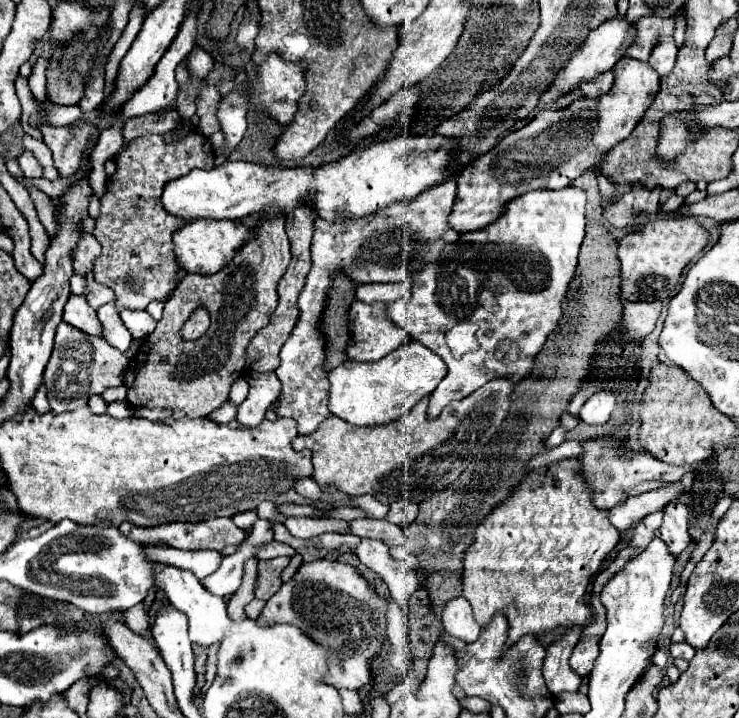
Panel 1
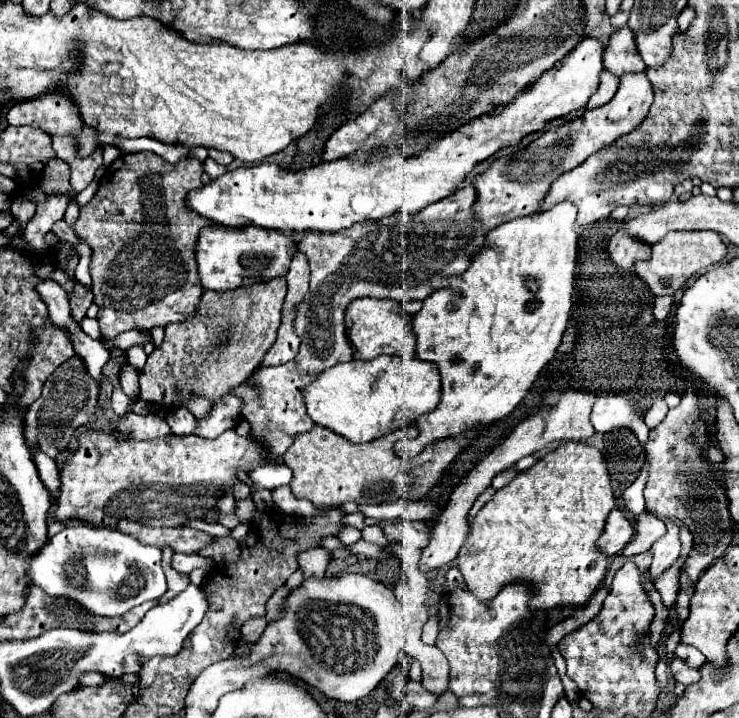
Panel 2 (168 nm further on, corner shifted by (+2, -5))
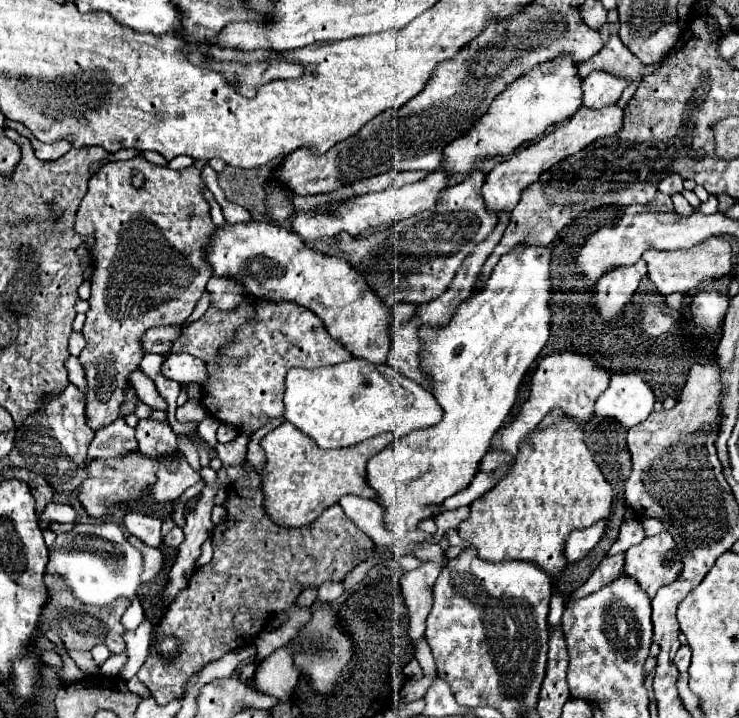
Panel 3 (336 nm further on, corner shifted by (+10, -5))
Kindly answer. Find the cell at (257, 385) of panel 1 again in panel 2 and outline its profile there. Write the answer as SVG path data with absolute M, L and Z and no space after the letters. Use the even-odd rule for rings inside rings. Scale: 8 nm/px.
M224 397L222 401L218 401L218 405L212 407L212 415L198 419L200 427L194 431L200 437L208 437L214 439L218 435L222 435L228 429L234 429L242 419L240 419L240 409L242 409L242 399L240 397Z

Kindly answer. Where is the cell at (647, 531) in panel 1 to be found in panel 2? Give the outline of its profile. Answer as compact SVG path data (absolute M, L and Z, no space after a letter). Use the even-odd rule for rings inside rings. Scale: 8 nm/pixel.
M642 513L634 523L634 539L622 549L622 555L632 557L642 551L648 551L654 541L658 541L666 533L664 521L654 517L652 513Z

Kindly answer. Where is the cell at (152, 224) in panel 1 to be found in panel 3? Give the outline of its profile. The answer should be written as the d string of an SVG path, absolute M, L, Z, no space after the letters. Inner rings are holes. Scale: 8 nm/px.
M134 157L130 161L106 163L88 183L88 193L80 203L76 213L76 233L94 235L94 279L92 297L88 299L90 311L86 313L86 323L82 335L86 347L80 353L80 363L84 365L88 393L86 393L86 423L92 431L114 423L120 417L120 403L124 401L124 389L128 387L130 373L140 369L140 361L146 355L142 349L142 337L150 327L176 325L190 317L196 303L200 301L212 269L204 261L204 245L212 235L214 223L210 219L210 205L202 191L206 183L202 179L202 169L168 169L148 163L144 157ZM132 171L142 171L146 183L142 189L134 189L130 175Z

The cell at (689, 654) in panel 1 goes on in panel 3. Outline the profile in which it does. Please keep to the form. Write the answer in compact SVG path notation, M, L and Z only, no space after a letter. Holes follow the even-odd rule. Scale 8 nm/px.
M682 645L682 647L676 651L674 661L676 661L678 671L686 671L686 669L688 669L688 665L690 665L690 655L692 655L692 651L688 649L688 645Z

